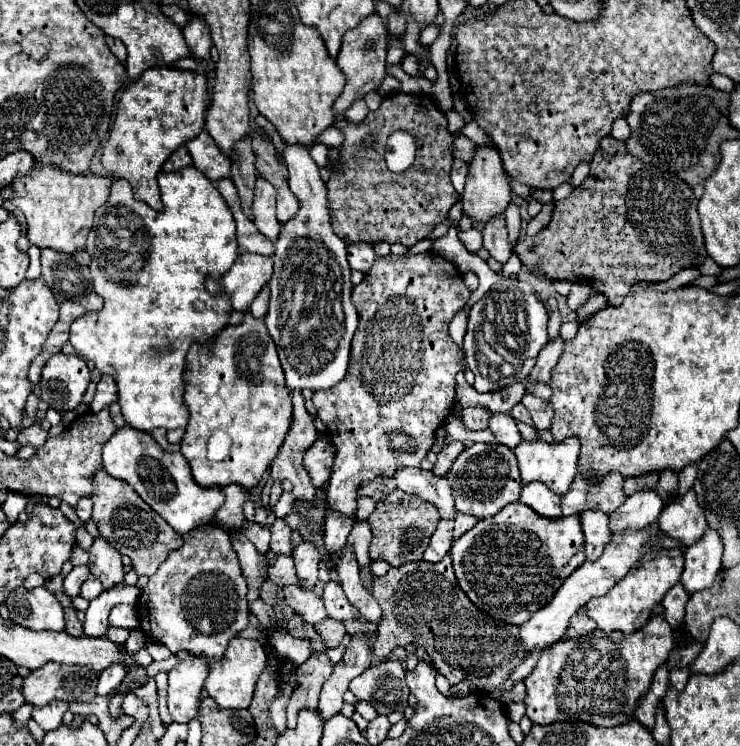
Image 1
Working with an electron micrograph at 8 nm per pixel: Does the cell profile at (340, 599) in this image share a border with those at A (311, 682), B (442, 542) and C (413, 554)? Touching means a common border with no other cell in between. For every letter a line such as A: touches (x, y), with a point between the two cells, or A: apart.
A: apart
B: apart
C: apart

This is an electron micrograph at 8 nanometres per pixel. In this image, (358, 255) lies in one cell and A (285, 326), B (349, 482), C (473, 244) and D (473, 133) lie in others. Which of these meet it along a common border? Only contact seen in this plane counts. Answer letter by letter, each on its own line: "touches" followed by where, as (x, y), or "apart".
A: touches (346, 257)
B: touches (371, 265)
C: apart
D: apart

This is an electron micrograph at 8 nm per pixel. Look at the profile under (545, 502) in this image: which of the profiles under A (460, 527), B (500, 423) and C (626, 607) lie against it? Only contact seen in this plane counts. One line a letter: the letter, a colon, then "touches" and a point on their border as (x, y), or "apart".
A: apart
B: apart
C: apart

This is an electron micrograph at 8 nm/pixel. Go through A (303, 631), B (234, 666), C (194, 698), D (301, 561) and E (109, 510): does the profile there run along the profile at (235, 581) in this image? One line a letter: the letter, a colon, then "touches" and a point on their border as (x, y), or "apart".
A: apart
B: touches (225, 650)
C: touches (201, 657)
D: apart
E: touches (167, 556)

